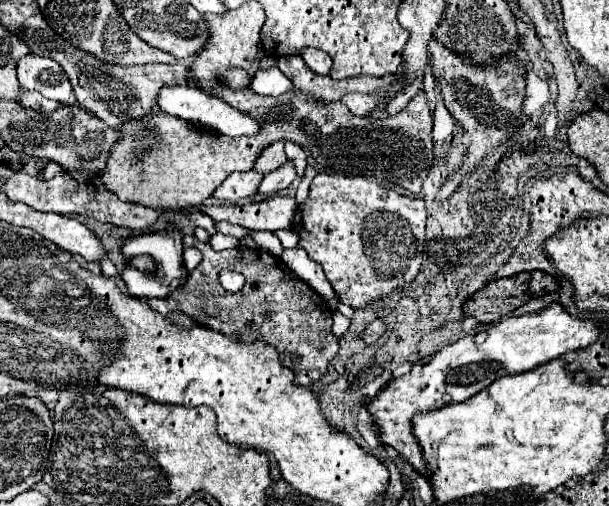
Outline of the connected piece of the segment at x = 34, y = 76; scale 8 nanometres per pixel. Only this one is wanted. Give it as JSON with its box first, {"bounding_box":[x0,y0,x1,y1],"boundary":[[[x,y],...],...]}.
{"bounding_box":[17,54,73,104],"boundary":[[[33,54],[25,56],[23,60],[19,60],[17,76],[25,90],[37,90],[45,98],[51,98],[63,104],[69,100],[73,92],[67,74],[51,58],[41,58]]]}

